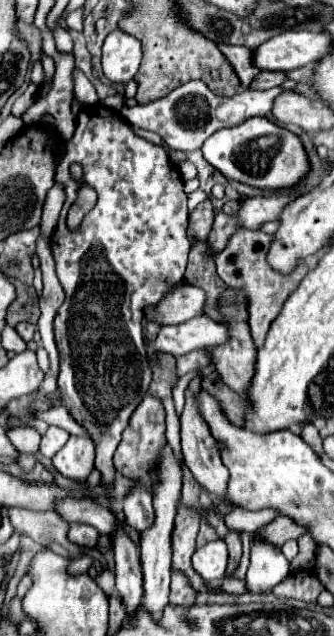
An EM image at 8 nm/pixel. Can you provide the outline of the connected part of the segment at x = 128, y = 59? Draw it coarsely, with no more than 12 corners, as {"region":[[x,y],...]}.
{"region":[[116,29],[102,47],[102,73],[112,83],[134,79],[140,41]]}

